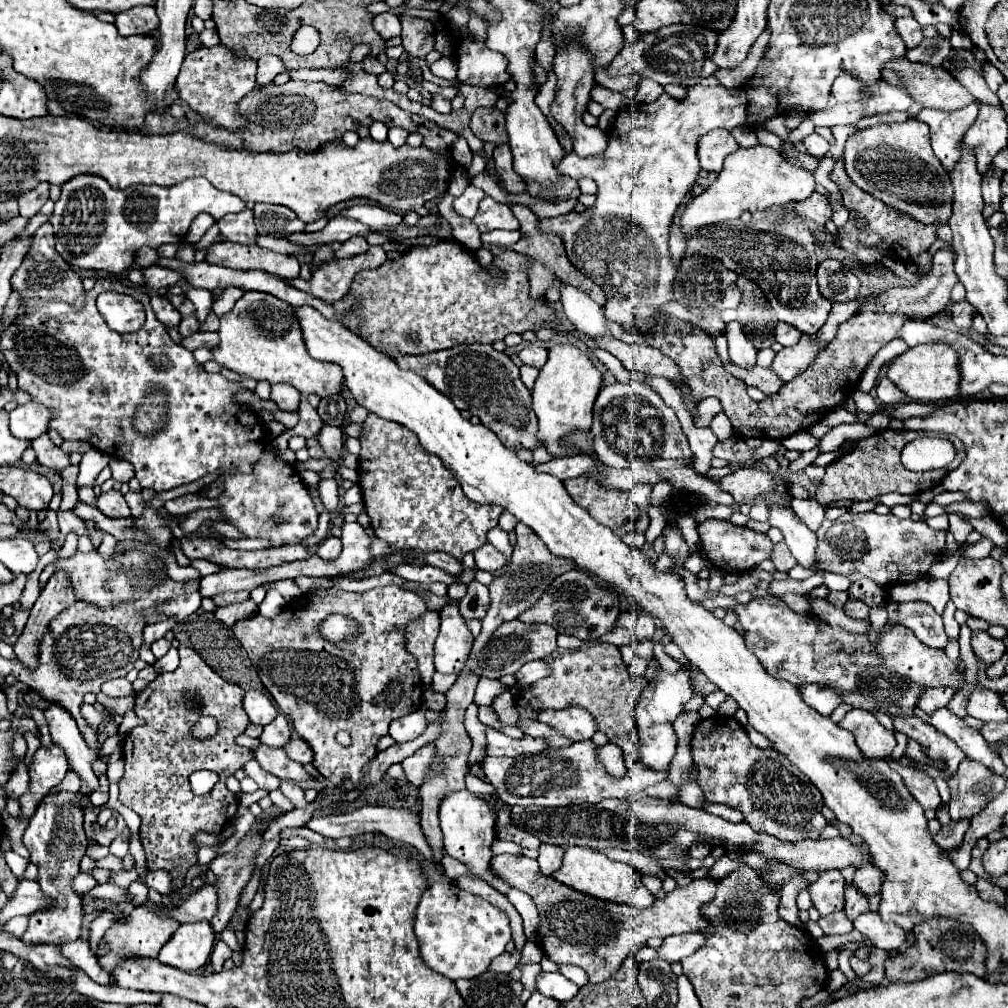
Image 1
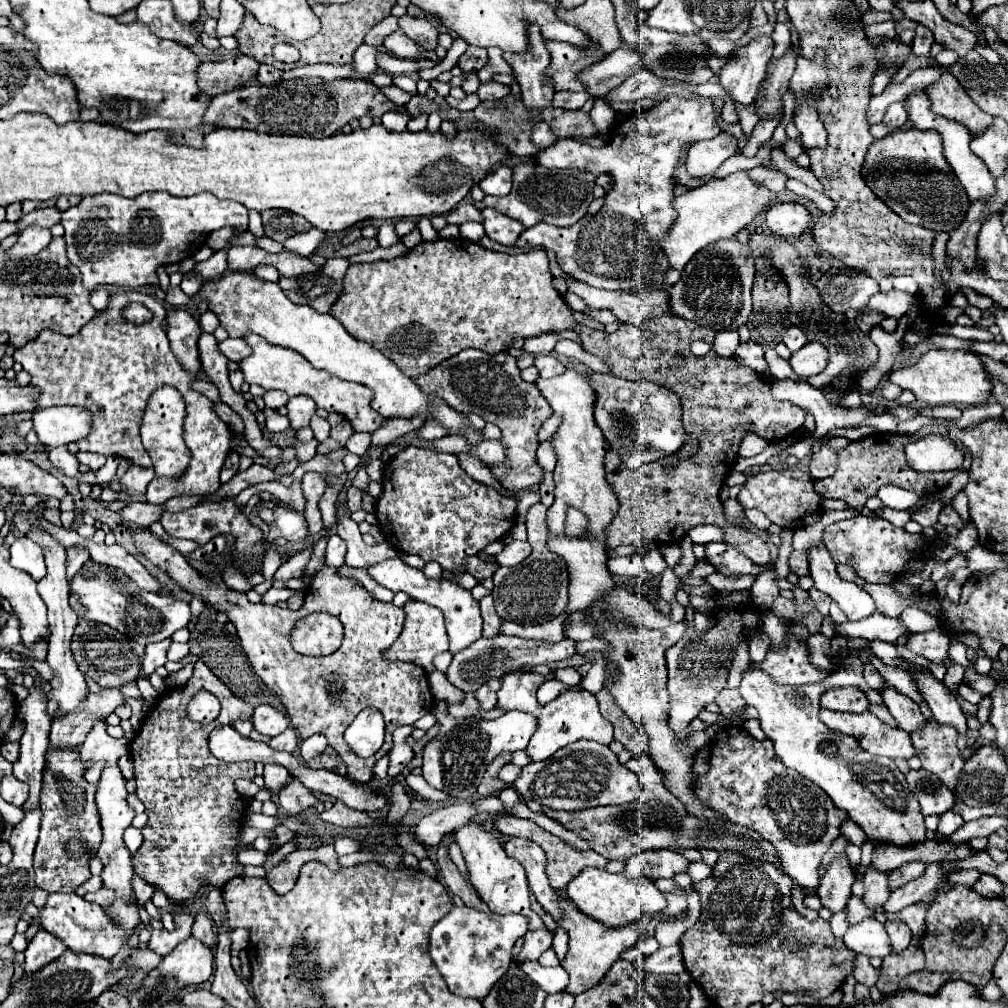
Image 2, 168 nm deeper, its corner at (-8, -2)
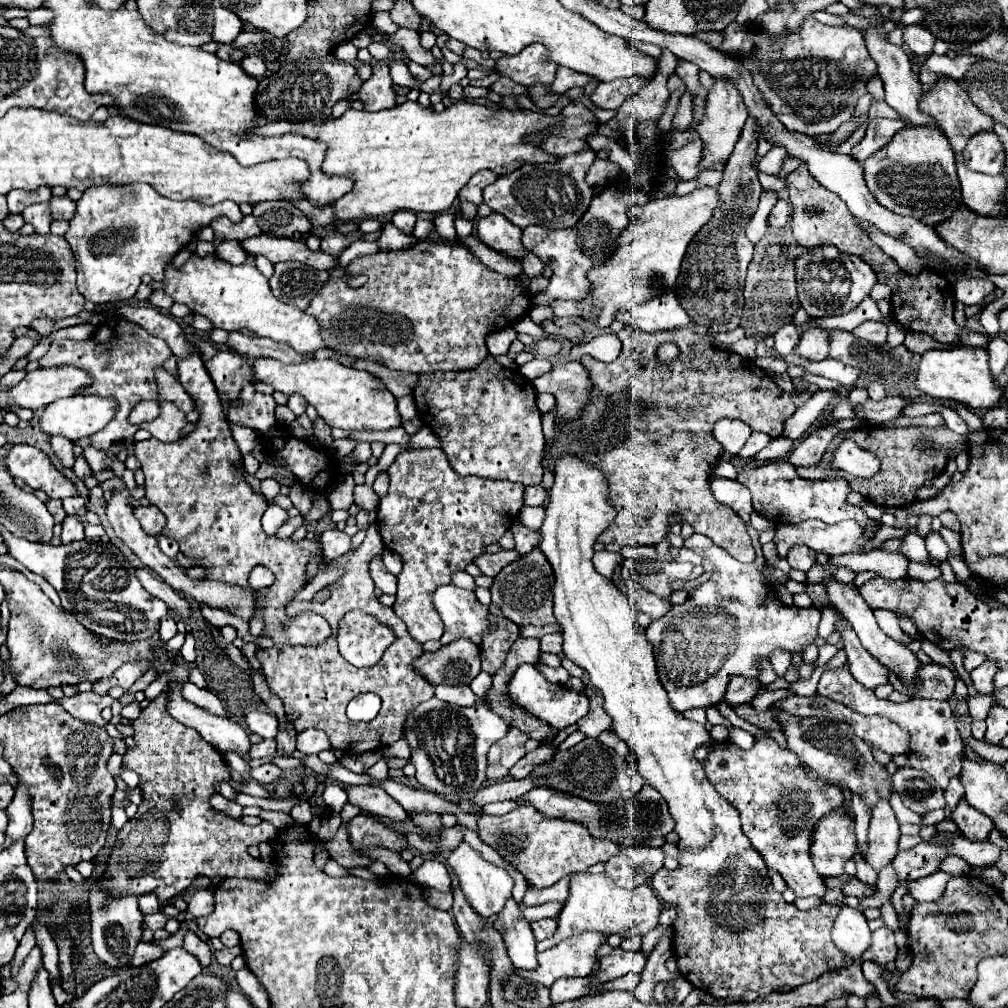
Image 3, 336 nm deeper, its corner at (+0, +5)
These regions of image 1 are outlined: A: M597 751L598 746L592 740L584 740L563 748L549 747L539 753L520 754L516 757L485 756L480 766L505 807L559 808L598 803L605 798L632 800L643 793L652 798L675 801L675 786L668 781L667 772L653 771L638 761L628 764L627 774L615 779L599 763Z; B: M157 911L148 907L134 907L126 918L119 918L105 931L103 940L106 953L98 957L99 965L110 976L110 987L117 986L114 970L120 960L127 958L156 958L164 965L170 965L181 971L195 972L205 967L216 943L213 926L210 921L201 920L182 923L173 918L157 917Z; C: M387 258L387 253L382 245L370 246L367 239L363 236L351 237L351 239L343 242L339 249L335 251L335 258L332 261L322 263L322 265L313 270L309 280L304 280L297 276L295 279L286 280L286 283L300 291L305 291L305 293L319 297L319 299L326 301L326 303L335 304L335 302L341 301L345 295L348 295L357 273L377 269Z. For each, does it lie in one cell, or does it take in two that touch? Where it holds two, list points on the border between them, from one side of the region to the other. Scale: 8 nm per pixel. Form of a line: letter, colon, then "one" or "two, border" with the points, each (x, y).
A: two, border (667, 780), (665, 779), (650, 785), (644, 793)
B: two, border (179, 923), (178, 927), (160, 948), (156, 957)
C: two, border (369, 245), (364, 253), (339, 260), (333, 258)

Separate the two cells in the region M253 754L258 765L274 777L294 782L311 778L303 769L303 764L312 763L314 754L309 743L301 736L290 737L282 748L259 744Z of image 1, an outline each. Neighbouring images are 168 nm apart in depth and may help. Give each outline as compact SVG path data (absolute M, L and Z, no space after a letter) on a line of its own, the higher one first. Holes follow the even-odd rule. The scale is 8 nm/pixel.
M290 737L284 745L285 754L297 761L297 764L312 763L314 754L311 746L305 739L300 737Z
M259 744L253 750L254 758L265 772L272 773L274 777L289 781L304 781L310 779L310 775L303 769L303 764L290 759L285 754L284 748L273 748L265 744Z

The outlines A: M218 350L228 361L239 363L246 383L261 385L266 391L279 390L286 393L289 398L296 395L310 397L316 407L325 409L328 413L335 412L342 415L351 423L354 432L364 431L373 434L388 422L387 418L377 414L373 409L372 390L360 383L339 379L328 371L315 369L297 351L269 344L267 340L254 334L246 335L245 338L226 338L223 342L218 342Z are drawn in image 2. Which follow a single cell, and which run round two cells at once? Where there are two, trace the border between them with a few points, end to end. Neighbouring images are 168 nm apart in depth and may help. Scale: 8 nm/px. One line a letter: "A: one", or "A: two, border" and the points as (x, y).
A: two, border (245, 338), (244, 340), (251, 353), (238, 362)

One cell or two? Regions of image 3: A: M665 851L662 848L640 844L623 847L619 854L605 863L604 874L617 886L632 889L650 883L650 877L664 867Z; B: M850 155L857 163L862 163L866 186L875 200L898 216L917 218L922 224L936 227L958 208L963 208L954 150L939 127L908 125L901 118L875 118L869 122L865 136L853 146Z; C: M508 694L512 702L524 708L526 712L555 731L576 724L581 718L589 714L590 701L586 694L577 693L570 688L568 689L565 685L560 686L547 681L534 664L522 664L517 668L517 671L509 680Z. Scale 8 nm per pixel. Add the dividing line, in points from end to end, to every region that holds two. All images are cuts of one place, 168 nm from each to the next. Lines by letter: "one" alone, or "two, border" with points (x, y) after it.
A: one
B: two, border (907, 124), (897, 131), (883, 147), (874, 151), (862, 163)
C: one

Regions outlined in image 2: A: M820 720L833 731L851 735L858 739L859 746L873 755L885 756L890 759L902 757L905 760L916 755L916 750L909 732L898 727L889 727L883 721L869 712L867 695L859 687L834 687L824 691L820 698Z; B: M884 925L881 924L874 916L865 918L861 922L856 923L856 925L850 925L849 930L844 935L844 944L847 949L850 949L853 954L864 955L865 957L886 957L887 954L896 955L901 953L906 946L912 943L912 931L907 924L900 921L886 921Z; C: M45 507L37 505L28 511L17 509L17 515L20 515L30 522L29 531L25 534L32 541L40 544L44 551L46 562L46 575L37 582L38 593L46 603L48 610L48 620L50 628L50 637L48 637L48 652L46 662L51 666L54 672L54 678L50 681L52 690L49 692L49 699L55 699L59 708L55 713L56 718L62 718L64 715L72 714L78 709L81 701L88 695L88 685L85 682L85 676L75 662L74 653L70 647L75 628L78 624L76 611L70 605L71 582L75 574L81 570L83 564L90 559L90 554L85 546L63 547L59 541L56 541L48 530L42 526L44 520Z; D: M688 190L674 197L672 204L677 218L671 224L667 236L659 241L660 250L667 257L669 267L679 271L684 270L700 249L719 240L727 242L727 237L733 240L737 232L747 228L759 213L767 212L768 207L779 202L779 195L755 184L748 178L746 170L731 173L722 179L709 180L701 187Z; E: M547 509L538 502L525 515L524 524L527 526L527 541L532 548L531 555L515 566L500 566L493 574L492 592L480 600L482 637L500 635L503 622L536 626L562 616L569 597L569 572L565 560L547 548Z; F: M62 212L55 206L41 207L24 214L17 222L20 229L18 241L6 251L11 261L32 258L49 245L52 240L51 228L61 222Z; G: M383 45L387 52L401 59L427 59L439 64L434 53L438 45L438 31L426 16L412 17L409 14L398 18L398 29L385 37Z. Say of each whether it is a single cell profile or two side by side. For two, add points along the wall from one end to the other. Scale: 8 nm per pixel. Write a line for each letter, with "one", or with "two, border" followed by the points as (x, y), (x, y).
A: two, border (820, 708), (823, 707), (846, 713), (868, 712)
B: two, border (885, 924), (884, 927), (890, 942), (891, 953)
C: two, border (66, 548), (65, 576), (70, 583)
D: one
E: two, border (491, 594), (494, 609), (504, 621)
F: two, border (50, 230), (40, 225), (29, 225), (20, 231)
G: two, border (398, 28), (424, 48), (433, 50)

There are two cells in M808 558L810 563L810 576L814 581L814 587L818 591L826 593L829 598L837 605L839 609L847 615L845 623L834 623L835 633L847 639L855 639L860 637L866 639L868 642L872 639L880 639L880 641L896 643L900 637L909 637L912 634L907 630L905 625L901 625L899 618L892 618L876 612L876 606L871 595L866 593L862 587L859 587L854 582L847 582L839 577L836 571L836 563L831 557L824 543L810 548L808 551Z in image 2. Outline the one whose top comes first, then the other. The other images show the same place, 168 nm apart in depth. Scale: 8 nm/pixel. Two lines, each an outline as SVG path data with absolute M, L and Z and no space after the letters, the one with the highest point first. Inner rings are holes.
M824 543L810 548L808 558L814 587L826 593L833 602L839 605L839 609L847 615L848 621L869 618L876 612L871 595L854 582L847 582L839 577L836 563Z
M875 612L869 618L859 621L845 621L845 623L834 623L835 633L847 639L860 637L868 642L872 639L896 643L900 637L909 637L912 634L905 625L901 625L899 618L892 618Z

